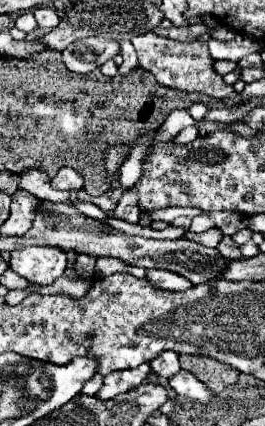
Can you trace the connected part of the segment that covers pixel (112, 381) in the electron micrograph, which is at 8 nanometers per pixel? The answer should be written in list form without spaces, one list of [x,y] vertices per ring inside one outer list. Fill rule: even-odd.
[[[141,364],[135,370],[121,370],[121,372],[107,374],[103,378],[103,388],[95,396],[101,398],[101,400],[109,400],[109,398],[115,398],[117,394],[129,392],[135,386],[141,386],[143,384],[143,380],[149,374],[149,370],[151,370],[149,364]]]

